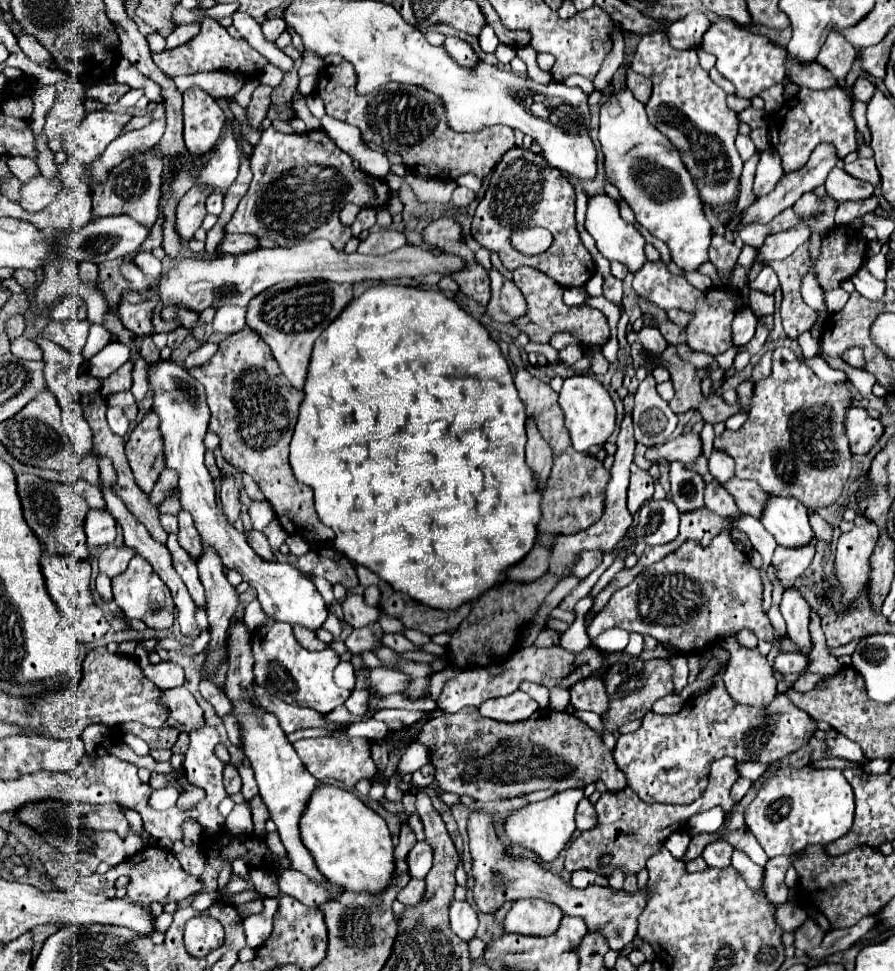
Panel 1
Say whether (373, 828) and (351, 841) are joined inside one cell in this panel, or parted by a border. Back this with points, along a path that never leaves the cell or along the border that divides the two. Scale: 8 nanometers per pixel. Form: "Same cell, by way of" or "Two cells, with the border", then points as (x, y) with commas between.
Same cell, by way of (364, 838)

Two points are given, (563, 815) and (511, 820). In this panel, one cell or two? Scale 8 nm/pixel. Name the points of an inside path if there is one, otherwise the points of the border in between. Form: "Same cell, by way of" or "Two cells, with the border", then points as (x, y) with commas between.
Same cell, by way of (537, 822)

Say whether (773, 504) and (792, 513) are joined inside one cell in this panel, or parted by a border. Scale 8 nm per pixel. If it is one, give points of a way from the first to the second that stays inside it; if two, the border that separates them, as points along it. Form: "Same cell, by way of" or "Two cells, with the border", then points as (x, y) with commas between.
Same cell, by way of (782, 507)

